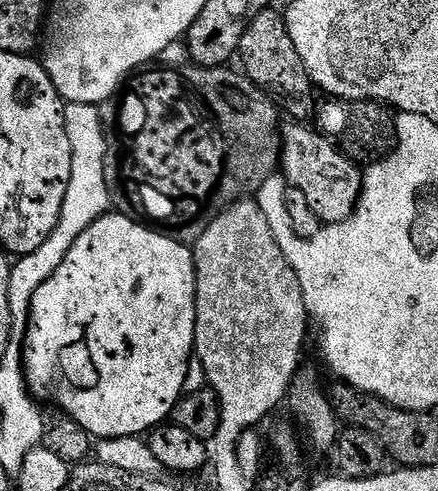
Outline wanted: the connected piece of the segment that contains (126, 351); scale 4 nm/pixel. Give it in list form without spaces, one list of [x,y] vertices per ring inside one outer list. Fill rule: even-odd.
[[[108,212],[81,236],[77,236],[77,244],[69,248],[65,260],[61,260],[61,268],[45,280],[37,288],[31,301],[31,311],[27,313],[27,332],[23,348],[23,373],[27,379],[27,388],[40,403],[56,402],[58,409],[67,414],[85,432],[89,432],[92,439],[105,438],[133,438],[146,435],[156,426],[164,425],[170,419],[173,408],[183,397],[187,386],[187,373],[193,366],[195,352],[195,329],[197,328],[197,300],[195,293],[195,252],[188,243],[169,240],[169,236],[157,236],[153,228],[137,224],[131,218],[126,218],[121,212]]]

